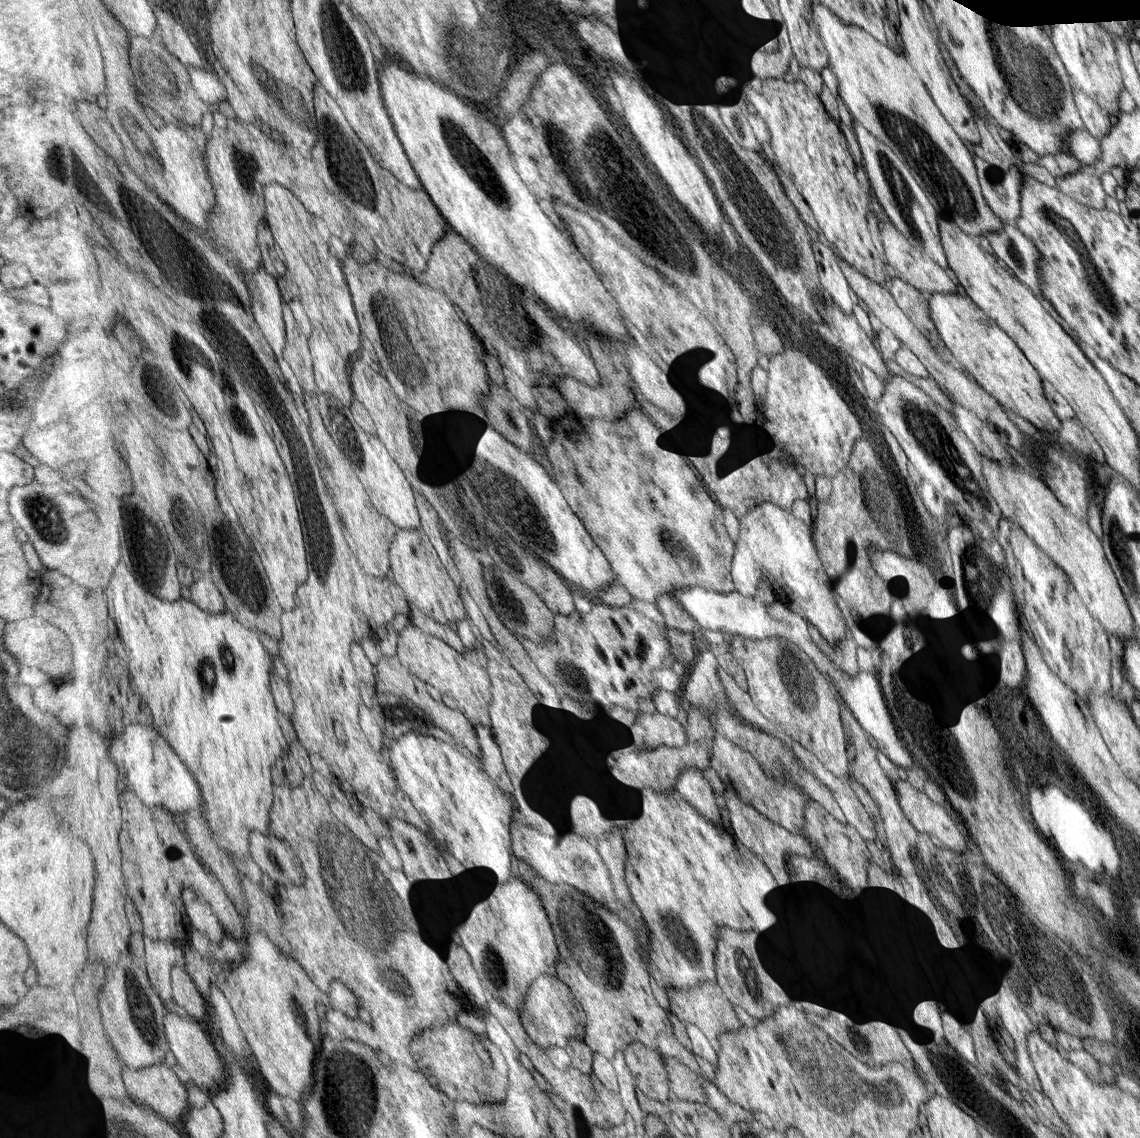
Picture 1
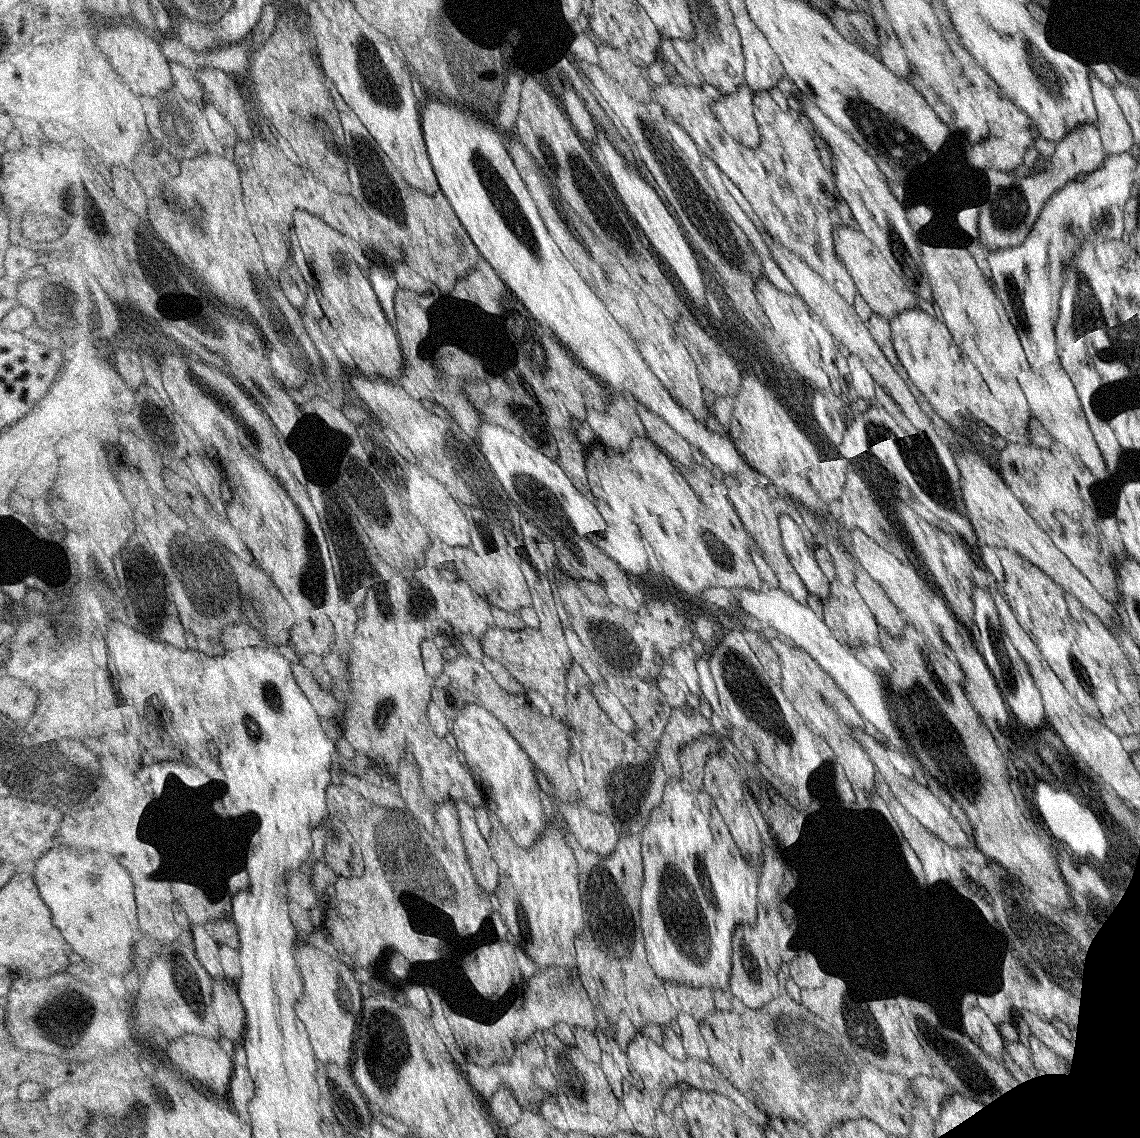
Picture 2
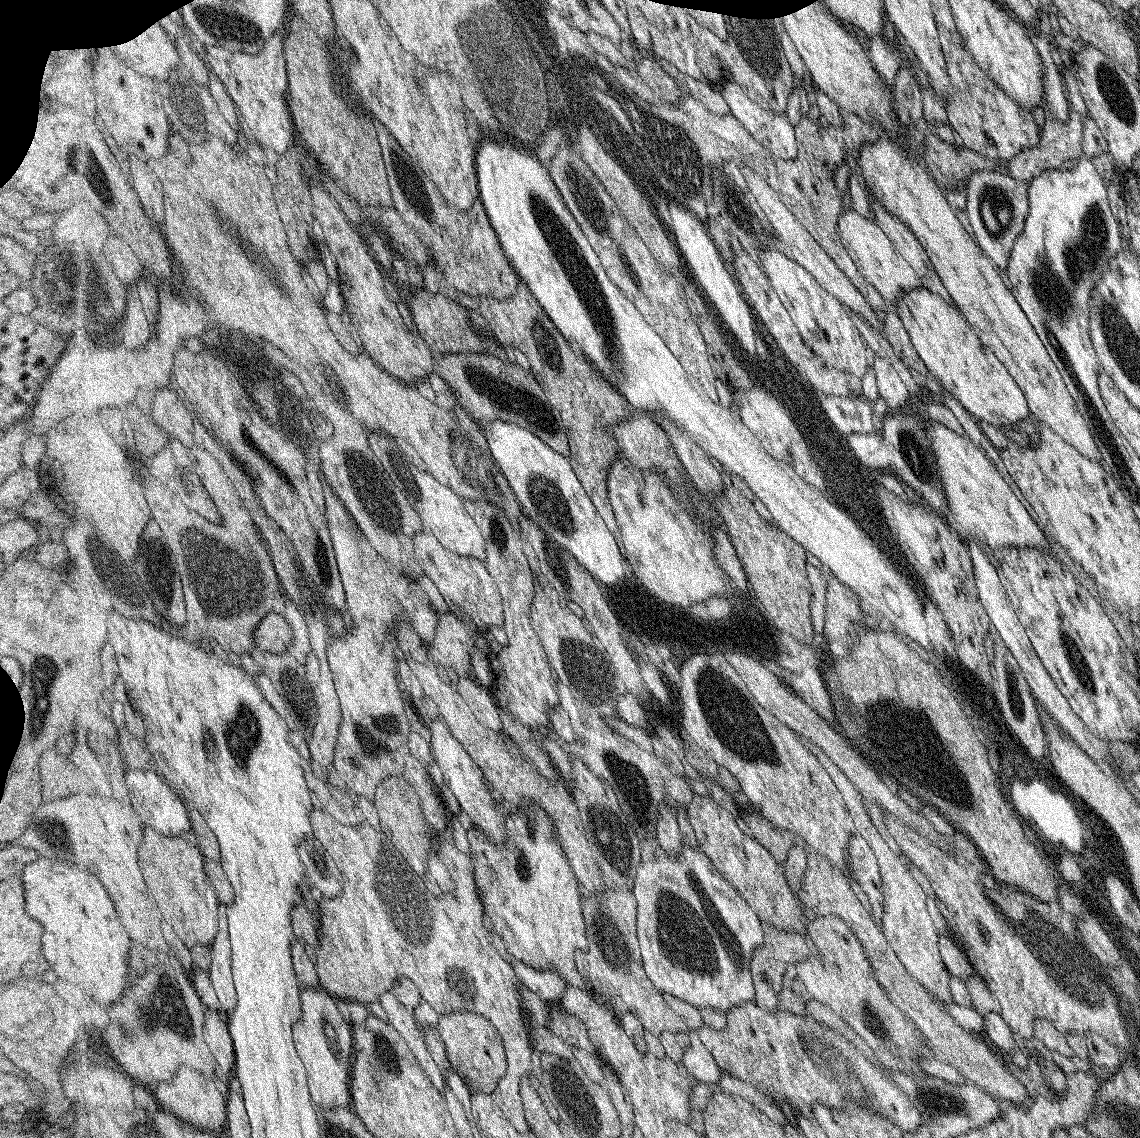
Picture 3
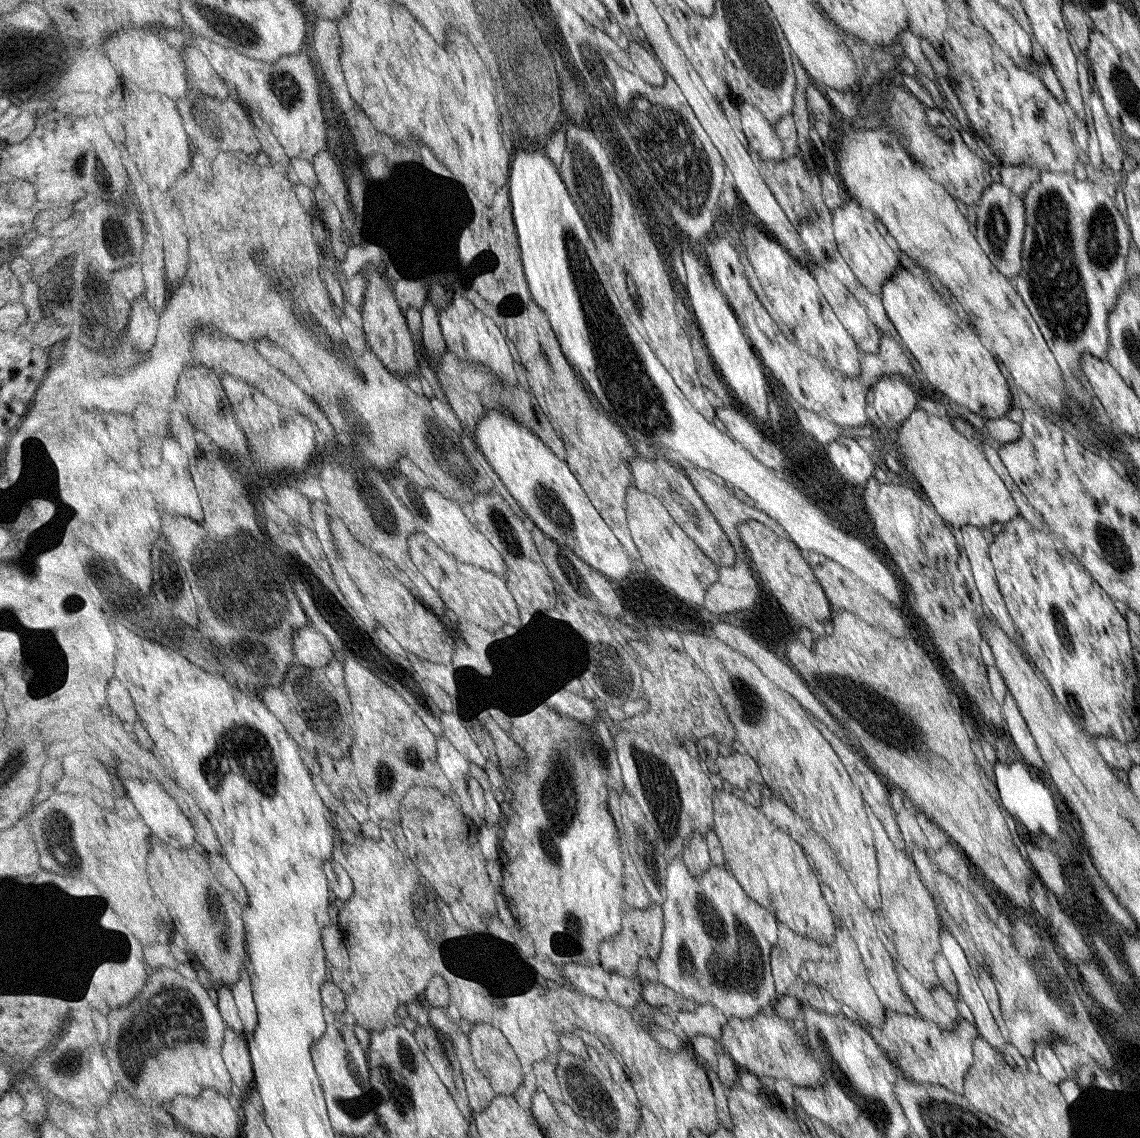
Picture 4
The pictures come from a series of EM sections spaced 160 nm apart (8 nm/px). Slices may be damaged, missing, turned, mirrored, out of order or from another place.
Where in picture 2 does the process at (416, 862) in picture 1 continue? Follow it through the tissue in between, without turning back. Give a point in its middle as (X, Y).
(487, 871)

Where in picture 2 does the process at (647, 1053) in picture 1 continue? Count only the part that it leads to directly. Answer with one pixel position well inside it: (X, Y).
(658, 1071)

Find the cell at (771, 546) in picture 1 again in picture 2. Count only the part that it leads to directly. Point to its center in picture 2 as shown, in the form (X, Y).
(802, 560)

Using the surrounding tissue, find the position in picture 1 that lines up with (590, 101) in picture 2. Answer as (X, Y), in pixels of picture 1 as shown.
(643, 110)

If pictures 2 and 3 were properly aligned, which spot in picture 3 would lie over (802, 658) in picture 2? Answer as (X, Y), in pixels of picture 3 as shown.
(783, 674)

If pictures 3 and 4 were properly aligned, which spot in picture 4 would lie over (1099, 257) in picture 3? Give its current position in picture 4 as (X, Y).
(1096, 246)

